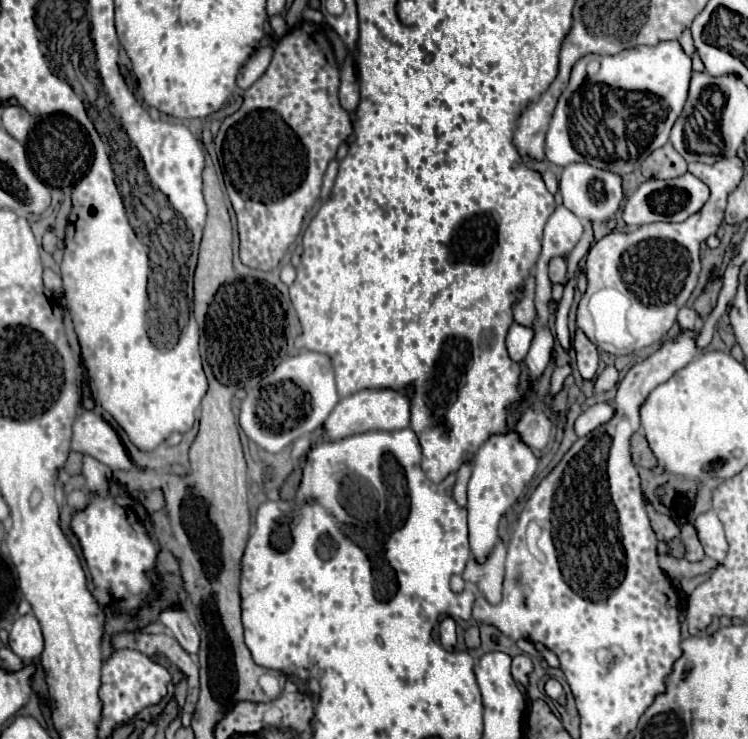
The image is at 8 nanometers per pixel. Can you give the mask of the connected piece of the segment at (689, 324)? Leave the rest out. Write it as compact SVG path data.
M683 306L679 310L679 316L677 318L679 318L679 326L681 328L695 328L697 326L697 320L699 320L697 312L693 308L689 308L689 306Z

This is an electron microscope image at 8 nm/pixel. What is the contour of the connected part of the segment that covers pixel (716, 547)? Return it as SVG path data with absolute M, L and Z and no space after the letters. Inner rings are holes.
M707 510L707 512L699 514L693 520L693 526L697 528L697 536L699 536L699 542L703 544L705 554L709 558L721 562L727 556L727 540L725 540L723 526L721 526L719 518L715 516L715 512Z

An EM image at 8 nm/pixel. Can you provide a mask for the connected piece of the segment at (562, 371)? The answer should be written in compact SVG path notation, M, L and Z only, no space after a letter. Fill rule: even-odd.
M570 365L557 368L550 379L549 392L555 396L563 387L565 378L571 374L572 368Z

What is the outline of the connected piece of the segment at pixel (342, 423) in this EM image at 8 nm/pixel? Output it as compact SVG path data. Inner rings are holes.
M361 390L337 402L333 412L323 424L325 436L329 440L343 440L353 434L363 434L369 430L401 430L409 426L409 396L407 392L395 390Z

